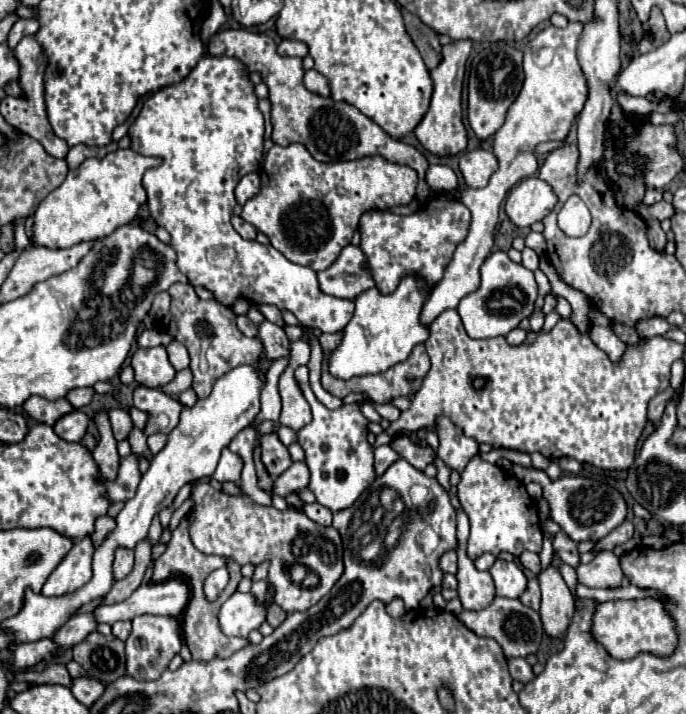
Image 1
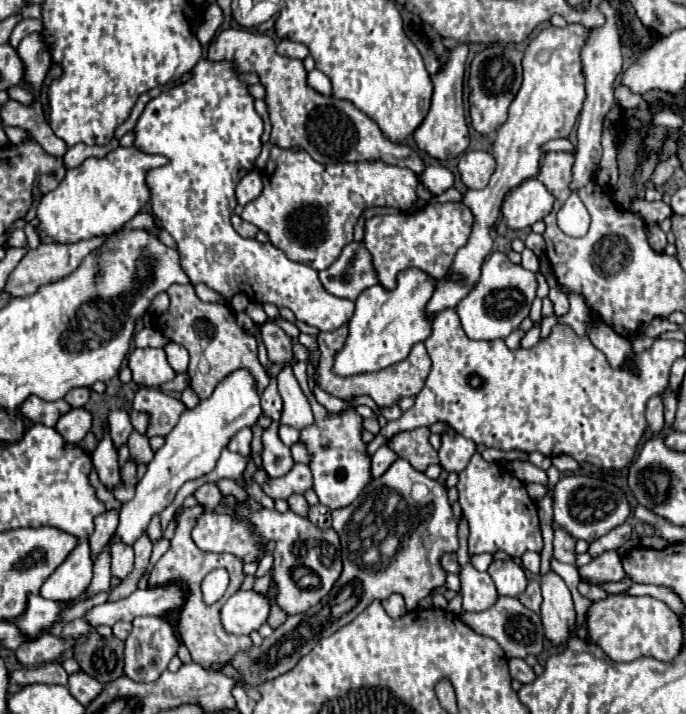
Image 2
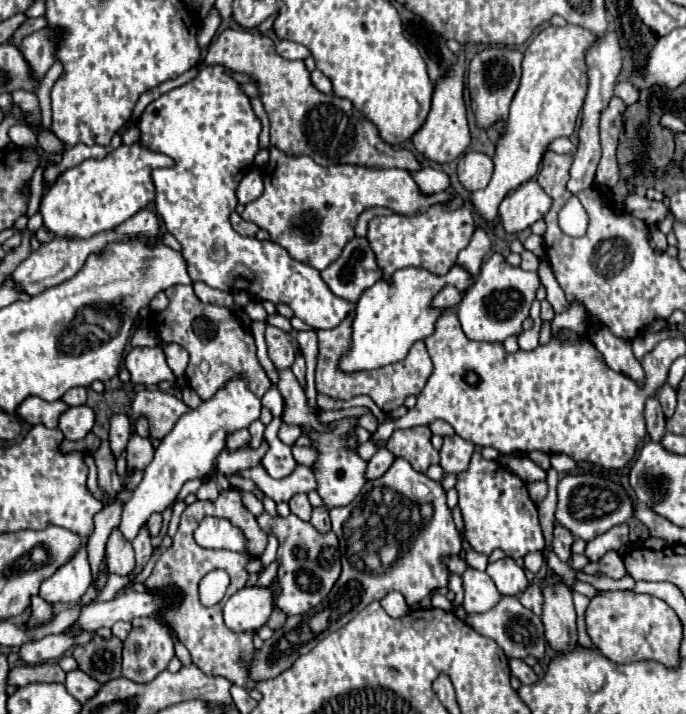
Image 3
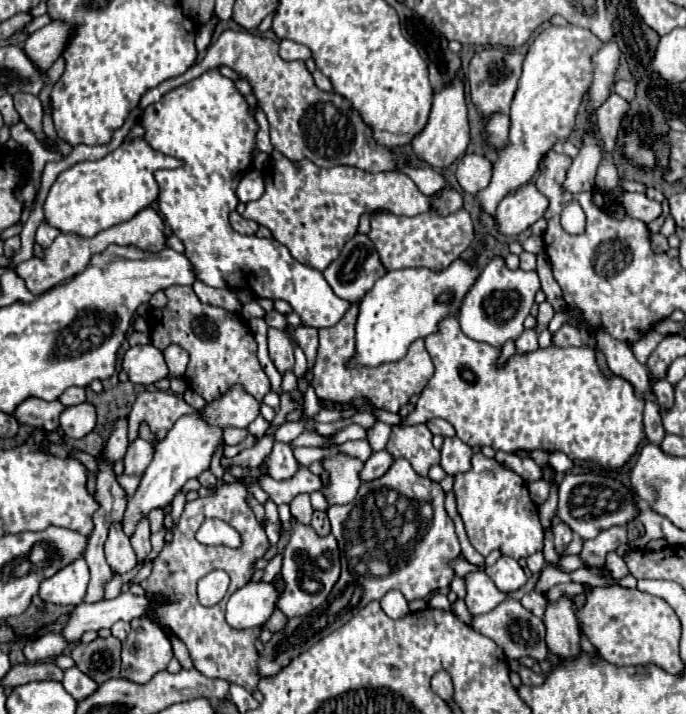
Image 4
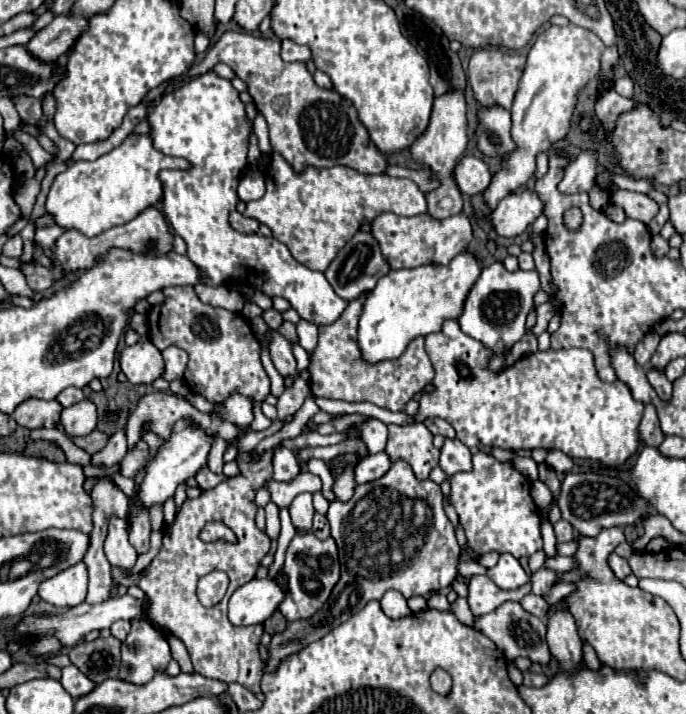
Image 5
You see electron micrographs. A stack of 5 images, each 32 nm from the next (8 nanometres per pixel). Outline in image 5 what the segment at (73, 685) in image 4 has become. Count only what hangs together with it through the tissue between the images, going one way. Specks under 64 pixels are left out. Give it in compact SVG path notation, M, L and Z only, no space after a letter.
M74 664L70 666L64 666L62 668L62 678L60 678L62 686L66 688L66 692L74 698L80 698L84 694L88 694L96 684L92 680L88 680Z

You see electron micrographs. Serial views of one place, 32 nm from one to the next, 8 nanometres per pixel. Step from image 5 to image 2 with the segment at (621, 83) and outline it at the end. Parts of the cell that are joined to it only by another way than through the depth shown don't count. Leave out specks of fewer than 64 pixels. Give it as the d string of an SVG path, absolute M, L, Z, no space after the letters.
M624 84L616 86L616 90L614 90L614 96L616 96L616 100L622 104L622 108L650 108L649 104L642 100L642 96L636 96L634 92L628 92L628 88L624 88Z

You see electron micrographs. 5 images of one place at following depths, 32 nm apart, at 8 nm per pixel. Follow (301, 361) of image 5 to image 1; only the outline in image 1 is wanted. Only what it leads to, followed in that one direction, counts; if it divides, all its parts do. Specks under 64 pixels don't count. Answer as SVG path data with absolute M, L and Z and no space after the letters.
M308 366L296 368L296 380L312 408L312 422L298 430L298 444L306 452L306 464L310 468L310 490L316 494L318 504L332 512L344 510L374 482L372 446L366 442L366 418L360 414L358 404L344 404L340 410L328 410L316 400L308 384Z

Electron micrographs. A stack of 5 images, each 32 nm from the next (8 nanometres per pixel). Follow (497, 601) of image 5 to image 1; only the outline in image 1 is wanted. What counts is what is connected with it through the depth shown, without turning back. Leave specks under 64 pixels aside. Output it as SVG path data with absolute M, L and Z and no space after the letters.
M458 510L458 594L464 610L484 610L496 598L496 590L492 584L492 576L488 572L476 570L474 562L466 554L468 540L468 516Z

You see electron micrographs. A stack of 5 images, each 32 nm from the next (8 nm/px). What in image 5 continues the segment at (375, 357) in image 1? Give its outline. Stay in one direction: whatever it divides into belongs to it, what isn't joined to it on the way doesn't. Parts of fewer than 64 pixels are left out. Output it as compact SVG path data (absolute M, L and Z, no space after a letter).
M462 252L444 268L436 268L436 264L424 264L424 268L392 270L380 278L376 288L366 298L358 324L362 358L372 364L398 358L412 338L440 332L444 320L458 320L460 312L464 310L464 300L480 272L482 260L474 252Z

